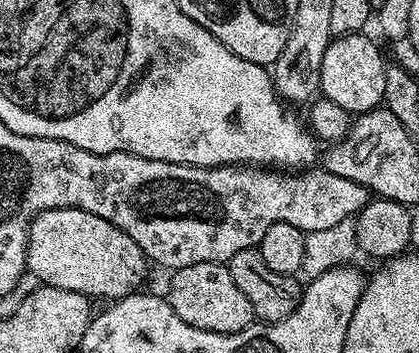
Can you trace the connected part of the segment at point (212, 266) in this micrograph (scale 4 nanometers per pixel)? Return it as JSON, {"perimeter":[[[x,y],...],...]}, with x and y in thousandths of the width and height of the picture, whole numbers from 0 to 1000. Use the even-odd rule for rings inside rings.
{"perimeter":[[[475,745],[418,759],[399,850],[415,887],[444,909],[444,921],[463,921],[484,938],[556,949],[601,924],[606,912],[601,867],[597,853],[587,853],[587,830],[558,807],[558,785],[549,785],[532,745]]]}

